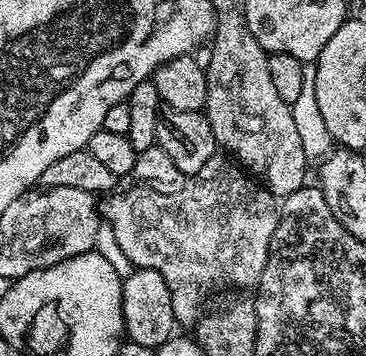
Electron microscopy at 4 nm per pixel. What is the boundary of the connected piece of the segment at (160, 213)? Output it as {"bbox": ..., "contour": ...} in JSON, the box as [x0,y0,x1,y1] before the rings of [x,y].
{"bbox":[102,157,280,327],"contour":[[[223,157],[206,160],[204,167],[189,177],[182,192],[163,194],[135,188],[129,194],[109,193],[102,202],[103,221],[114,228],[114,240],[118,240],[118,248],[126,252],[133,267],[153,269],[166,280],[172,293],[174,316],[181,327],[195,327],[202,310],[200,301],[215,282],[229,282],[232,286],[249,288],[259,283],[266,268],[272,233],[280,219],[276,195],[255,177],[245,173],[235,161]]]}

